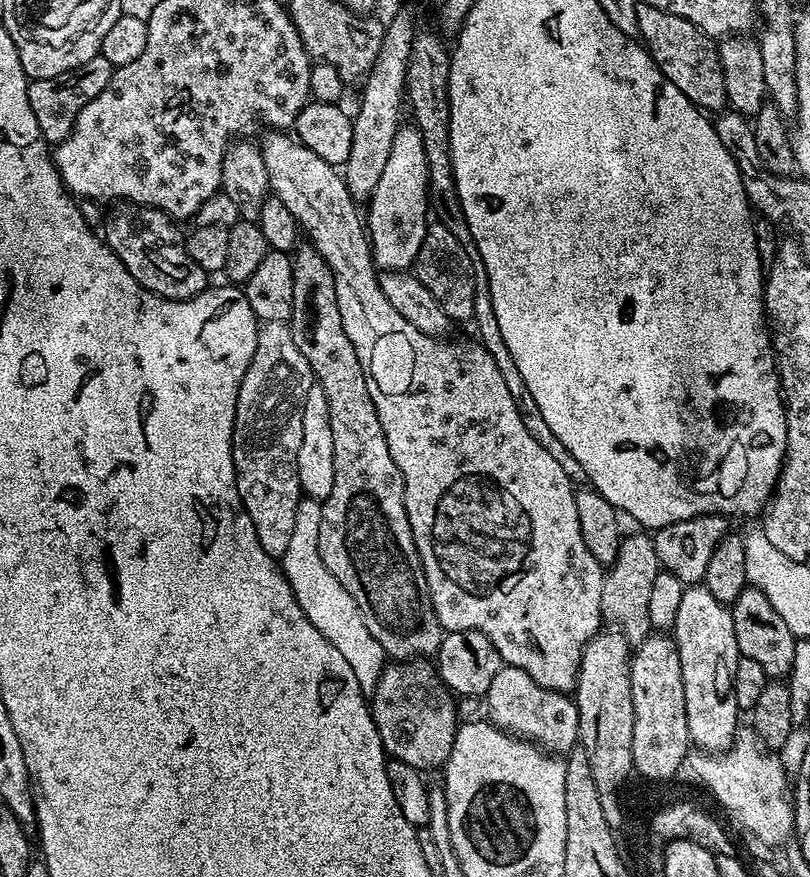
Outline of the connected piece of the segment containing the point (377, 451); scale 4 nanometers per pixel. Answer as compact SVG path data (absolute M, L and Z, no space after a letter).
M307 242L295 249L292 273L292 320L312 320L298 332L298 343L312 368L315 383L326 390L326 402L330 402L330 430L334 434L334 486L330 486L330 494L322 502L318 554L322 554L322 562L326 562L326 570L330 570L330 574L334 574L334 578L350 590L354 602L358 602L358 610L362 610L362 619L366 621L366 630L378 638L385 657L396 662L435 657L446 633L438 622L438 614L434 614L434 602L426 586L424 567L414 546L414 534L410 530L404 501L404 479L394 458L390 458L390 446L386 446L382 422L378 422L374 402L370 402L370 390L366 390L362 362L358 362L358 354L354 354L354 346L350 338L346 338L346 330L342 327L338 294L334 294L334 276L330 274L330 266L326 266L322 254L318 254L316 247Z

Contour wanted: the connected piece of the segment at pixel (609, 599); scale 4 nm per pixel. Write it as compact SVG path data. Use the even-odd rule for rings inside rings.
M636 530L633 536L625 535L620 541L614 562L607 565L600 614L605 621L613 620L616 623L613 625L630 646L638 646L653 631L650 622L650 593L654 578L658 578L660 571L662 569L655 539L644 530Z

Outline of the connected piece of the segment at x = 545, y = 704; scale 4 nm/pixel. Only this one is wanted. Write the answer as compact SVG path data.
M504 664L498 674L494 674L494 682L490 682L486 703L487 719L503 732L529 740L549 754L567 754L577 747L580 731L575 699L562 692L546 690L546 686L538 686L538 682L534 682L526 670Z

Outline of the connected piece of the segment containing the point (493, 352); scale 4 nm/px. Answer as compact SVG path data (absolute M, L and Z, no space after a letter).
M477 269L475 274L475 296L474 296L474 314L472 324L476 326L478 334L476 334L479 343L487 350L492 358L494 358L495 365L498 366L498 370L502 373L502 378L505 379L506 386L510 389L510 396L515 400L515 406L519 408L522 414L523 425L533 435L534 440L538 442L545 451L548 451L549 455L556 459L557 465L565 471L566 476L572 480L575 485L583 485L587 481L582 466L578 466L577 460L573 455L566 450L566 446L562 445L562 442L555 437L554 432L550 430L536 409L536 403L534 398L529 394L529 390L526 389L526 384L522 380L522 376L518 371L518 366L514 363L514 358L510 355L510 350L506 347L506 342L503 341L502 330L499 329L498 318L495 317L493 300L490 298L489 282L485 276L483 269Z

